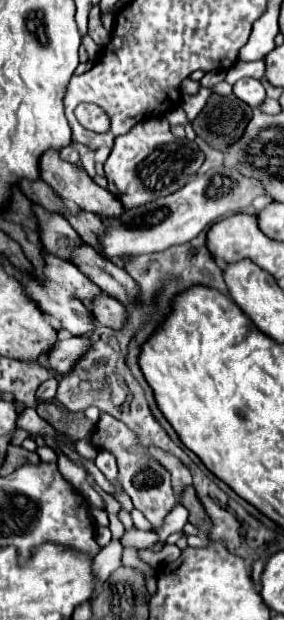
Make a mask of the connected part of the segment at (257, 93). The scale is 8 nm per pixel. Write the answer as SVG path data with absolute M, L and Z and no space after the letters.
M241 78L233 84L233 94L249 106L259 106L265 100L265 88L255 78Z

